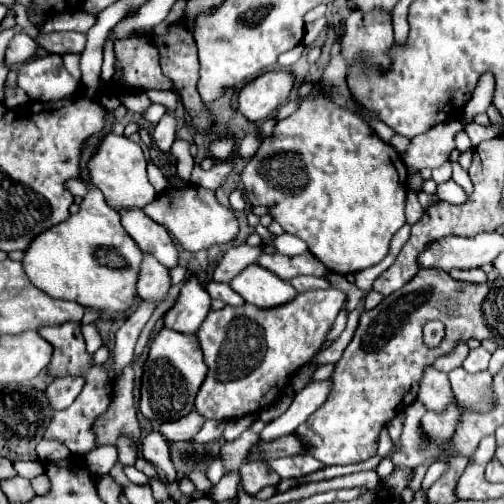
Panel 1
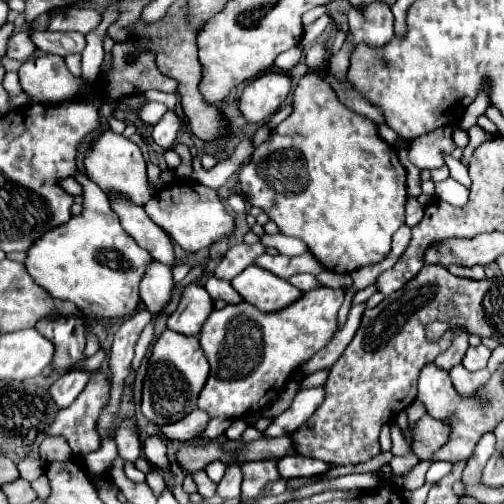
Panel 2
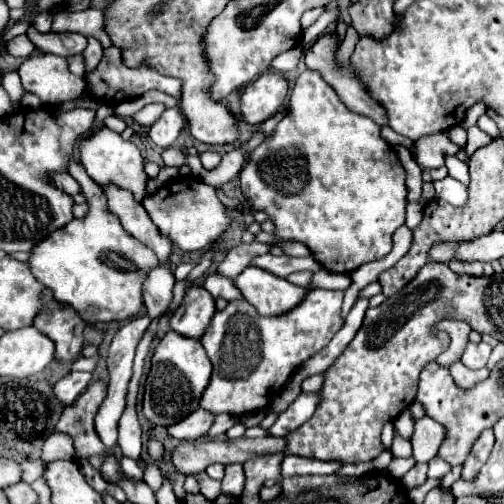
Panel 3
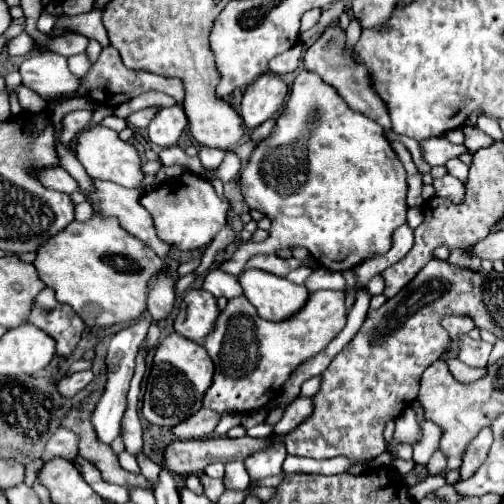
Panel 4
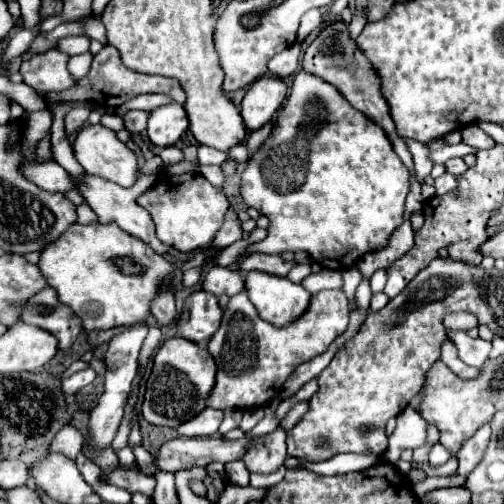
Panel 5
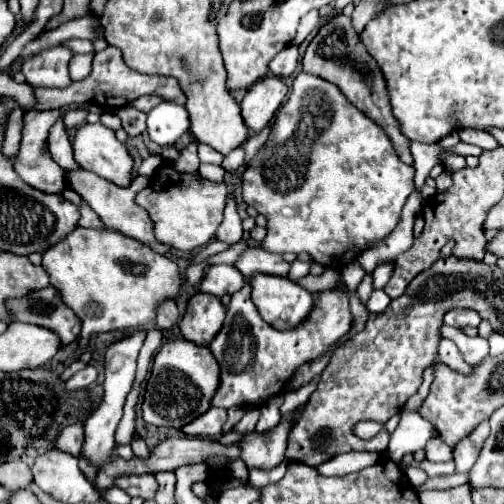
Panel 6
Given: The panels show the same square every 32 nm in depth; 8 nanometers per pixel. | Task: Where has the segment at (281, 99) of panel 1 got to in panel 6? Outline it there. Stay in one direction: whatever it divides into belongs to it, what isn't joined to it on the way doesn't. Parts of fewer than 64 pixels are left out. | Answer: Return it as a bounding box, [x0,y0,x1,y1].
[240,74,288,132]

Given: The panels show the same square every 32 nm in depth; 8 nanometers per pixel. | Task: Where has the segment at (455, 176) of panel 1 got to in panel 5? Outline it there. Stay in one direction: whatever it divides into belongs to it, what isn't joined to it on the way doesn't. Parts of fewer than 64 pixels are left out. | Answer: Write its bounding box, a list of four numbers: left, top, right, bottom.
[445,157,468,176]

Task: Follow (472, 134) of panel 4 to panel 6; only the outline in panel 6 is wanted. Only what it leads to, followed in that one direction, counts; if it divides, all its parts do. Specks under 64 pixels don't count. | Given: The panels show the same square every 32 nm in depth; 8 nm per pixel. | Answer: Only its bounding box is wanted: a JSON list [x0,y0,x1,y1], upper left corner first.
[460,128,498,150]

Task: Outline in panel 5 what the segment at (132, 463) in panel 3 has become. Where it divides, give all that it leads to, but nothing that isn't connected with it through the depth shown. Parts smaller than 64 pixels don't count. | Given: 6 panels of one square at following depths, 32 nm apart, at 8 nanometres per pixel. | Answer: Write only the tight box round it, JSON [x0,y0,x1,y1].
[118,448,138,470]

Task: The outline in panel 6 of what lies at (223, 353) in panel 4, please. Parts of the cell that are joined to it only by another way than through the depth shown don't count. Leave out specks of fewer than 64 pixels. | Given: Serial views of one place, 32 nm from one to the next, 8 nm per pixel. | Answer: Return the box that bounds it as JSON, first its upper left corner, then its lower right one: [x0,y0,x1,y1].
[208,282,352,408]

